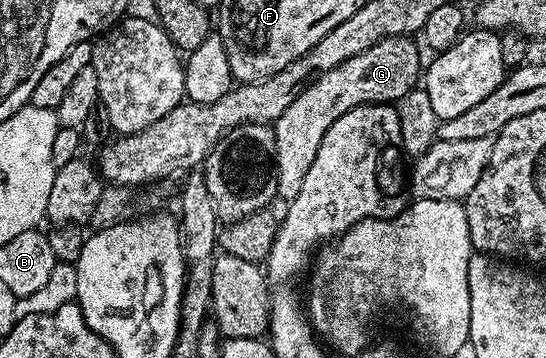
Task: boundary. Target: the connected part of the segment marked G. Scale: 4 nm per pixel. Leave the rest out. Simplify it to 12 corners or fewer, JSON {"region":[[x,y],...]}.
{"region":[[387,37],[326,71],[274,123],[292,201],[322,135],[359,105],[417,88],[421,46]]}

